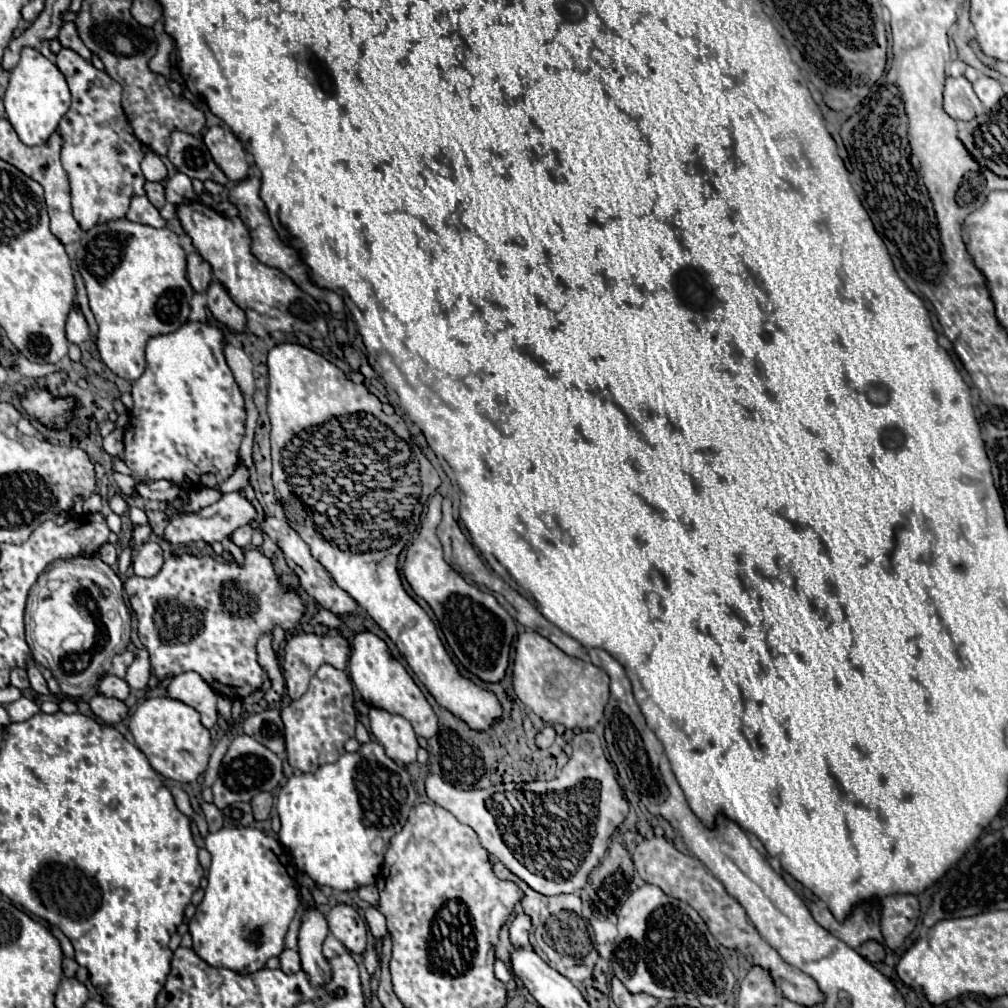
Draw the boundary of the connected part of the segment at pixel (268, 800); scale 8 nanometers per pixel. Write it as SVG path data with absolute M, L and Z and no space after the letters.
M258 793L258 797L254 797L254 801L250 805L254 809L254 819L266 821L270 817L270 811L272 811L272 795L270 793Z

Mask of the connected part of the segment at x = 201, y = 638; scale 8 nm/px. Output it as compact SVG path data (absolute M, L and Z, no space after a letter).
M248 549L244 557L246 565L238 569L234 561L216 561L206 555L176 555L164 563L156 577L144 579L134 575L124 583L124 591L128 593L130 605L138 617L140 641L150 653L152 673L158 681L186 671L196 671L218 695L232 701L244 699L246 693L252 695L256 689L260 689L266 673L256 661L258 637L262 633L270 633L274 625L280 625L284 631L294 629L302 619L306 607L298 593L282 591L282 585L276 579L274 567L268 557L264 557L258 549Z

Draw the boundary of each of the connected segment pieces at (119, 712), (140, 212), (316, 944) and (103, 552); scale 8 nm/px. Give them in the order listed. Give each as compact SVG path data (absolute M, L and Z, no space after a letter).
M102 695L92 697L90 709L106 725L116 725L116 723L120 723L120 721L124 721L128 717L128 709L126 709L126 705L122 701L110 699L110 697L102 697Z
M134 197L130 203L130 209L126 213L128 221L136 221L150 227L166 227L166 221L160 217L158 209L148 201L148 197Z
M316 905L302 909L302 923L298 933L298 953L302 957L302 969L308 973L314 985L330 981L330 965L322 955L322 943L328 935L326 917L318 911Z
M112 543L102 545L102 549L98 551L98 557L100 557L106 565L110 565L110 567L114 567L114 565L118 563L118 551L116 551L116 547L114 547Z

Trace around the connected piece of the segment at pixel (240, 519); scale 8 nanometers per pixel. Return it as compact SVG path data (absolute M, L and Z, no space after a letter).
M232 491L232 493L226 493L222 495L214 505L210 507L204 507L196 513L188 513L188 515L180 515L180 517L174 517L170 519L168 527L166 527L166 539L170 543L192 543L192 541L206 541L206 543L214 543L214 541L224 541L230 537L230 533L234 529L238 529L240 525L246 525L246 523L252 523L252 521L258 521L258 513L256 509L252 507L250 501L246 501L246 497L242 497L240 491Z

